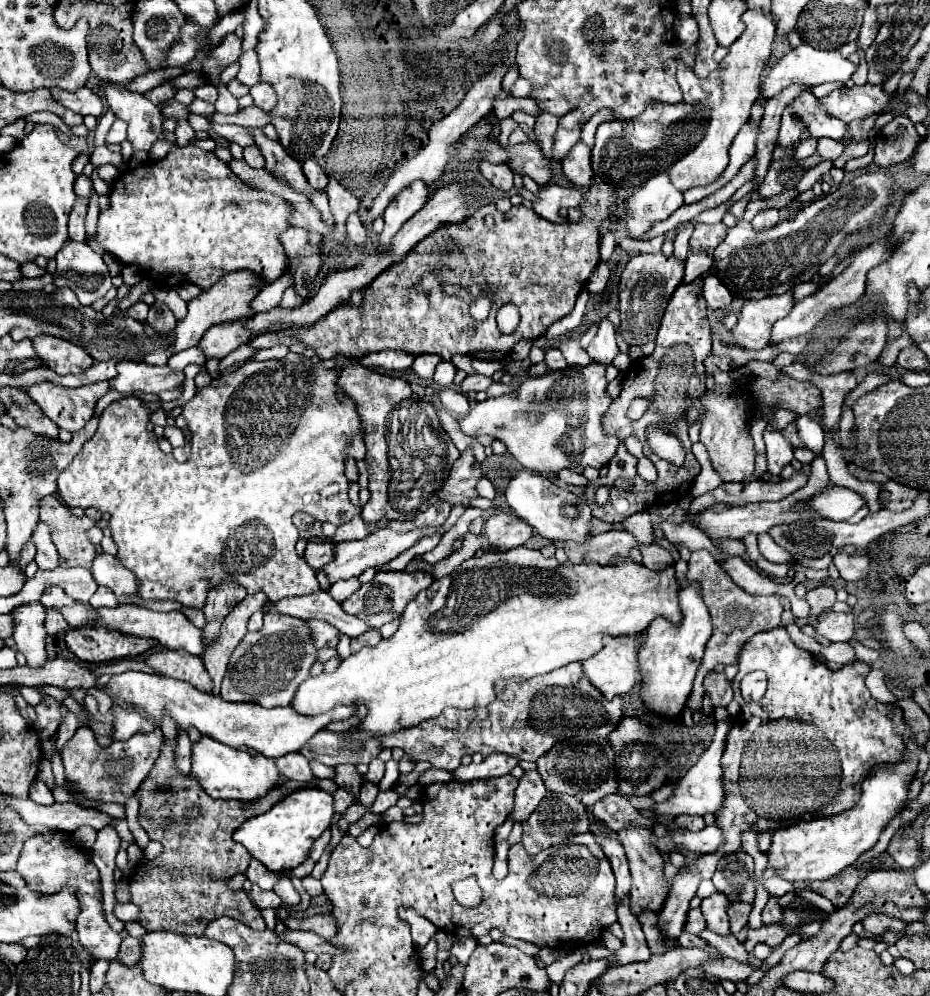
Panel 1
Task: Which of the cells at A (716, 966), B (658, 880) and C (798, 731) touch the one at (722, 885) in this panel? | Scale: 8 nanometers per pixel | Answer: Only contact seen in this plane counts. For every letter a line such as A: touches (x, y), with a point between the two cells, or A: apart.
A: apart
B: apart
C: touches (732, 852)

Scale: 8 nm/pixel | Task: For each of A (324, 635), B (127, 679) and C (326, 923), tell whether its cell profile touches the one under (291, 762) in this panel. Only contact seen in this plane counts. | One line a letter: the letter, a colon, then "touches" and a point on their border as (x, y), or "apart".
A: apart
B: touches (287, 753)
C: apart

